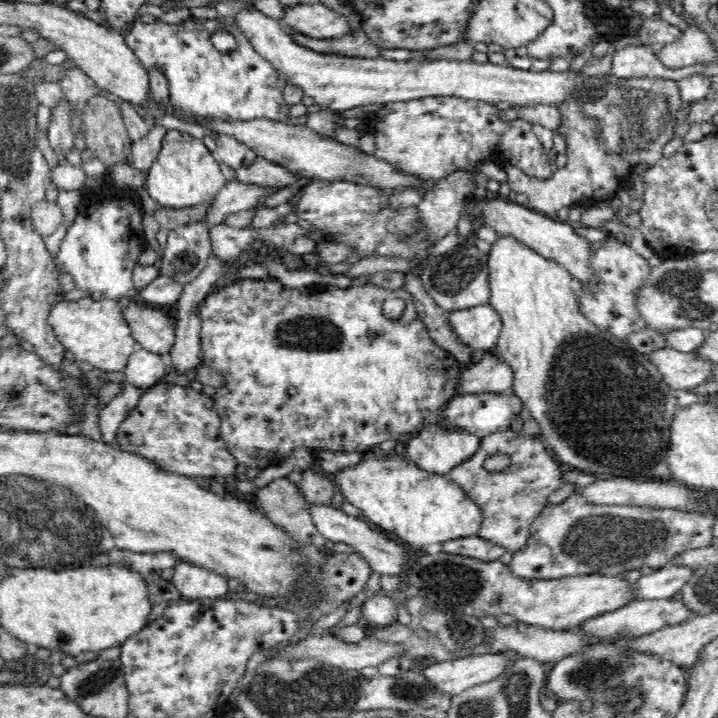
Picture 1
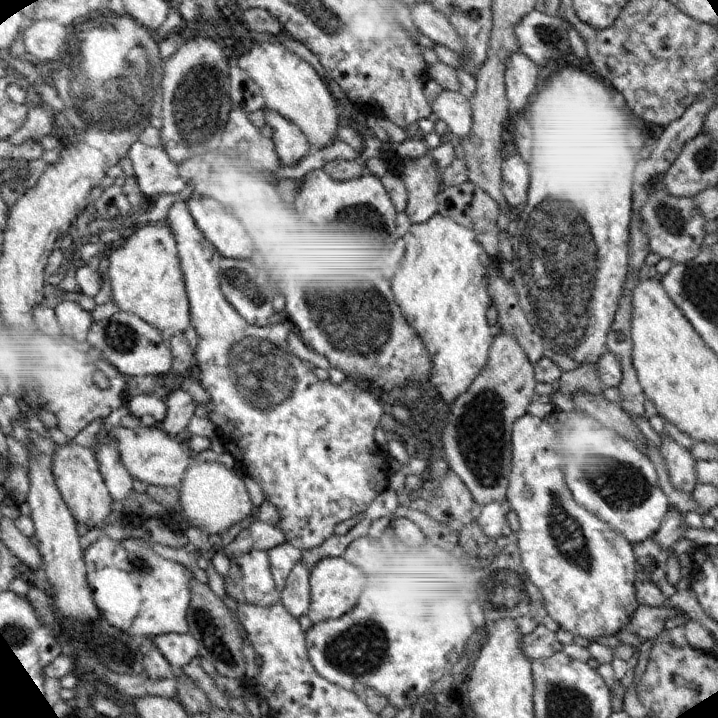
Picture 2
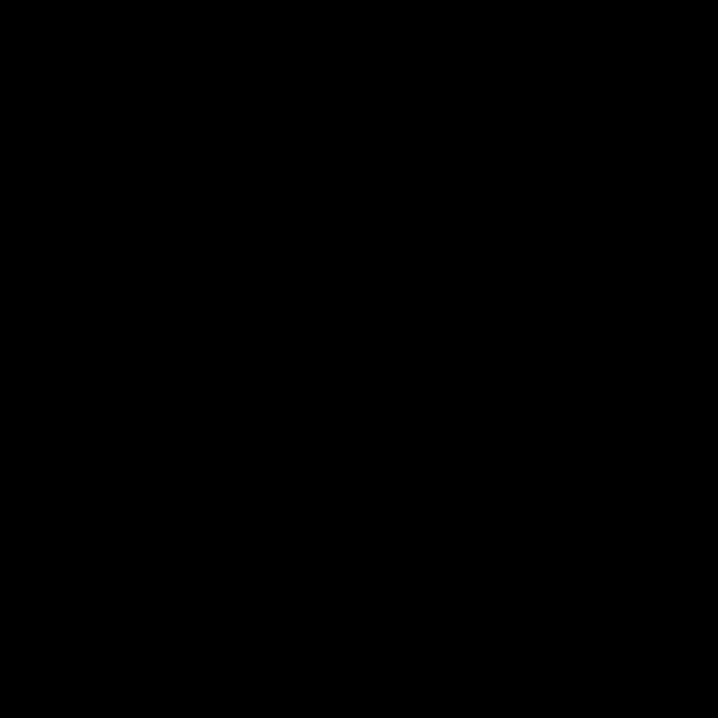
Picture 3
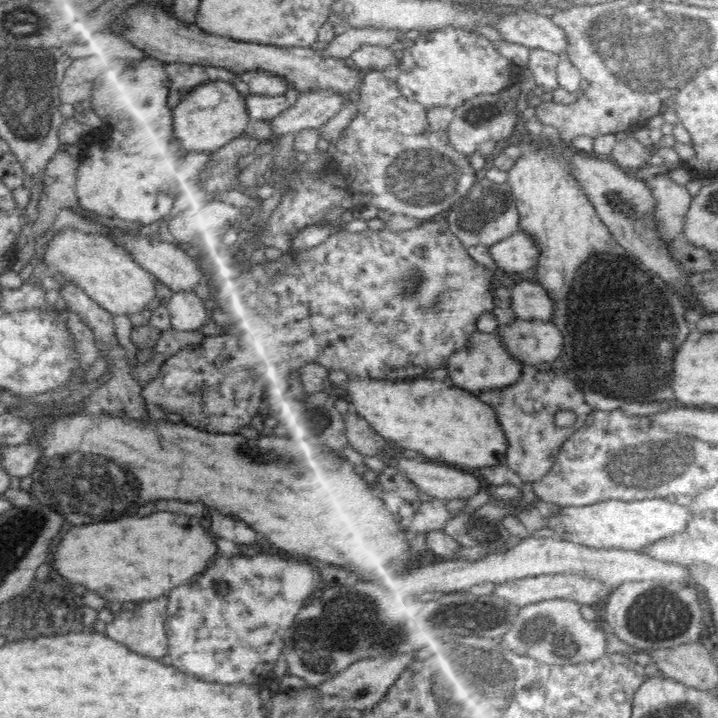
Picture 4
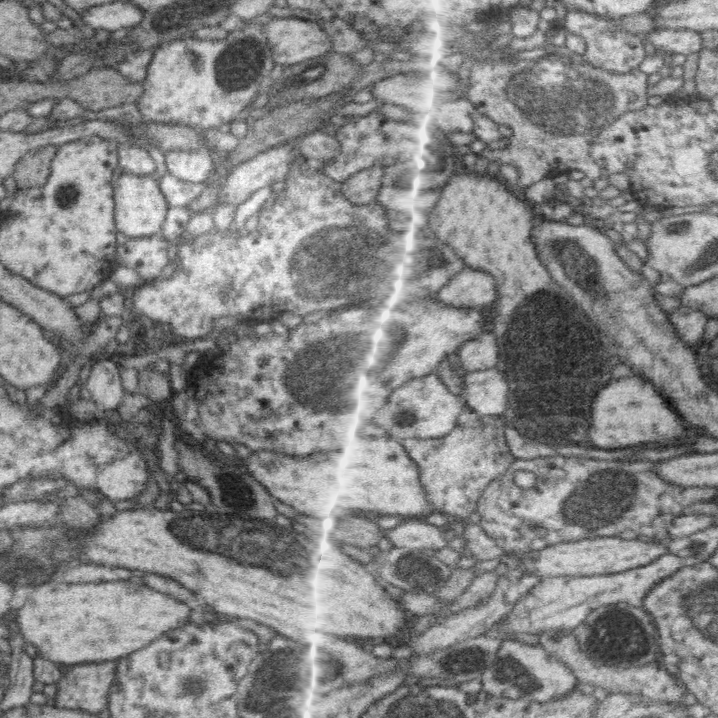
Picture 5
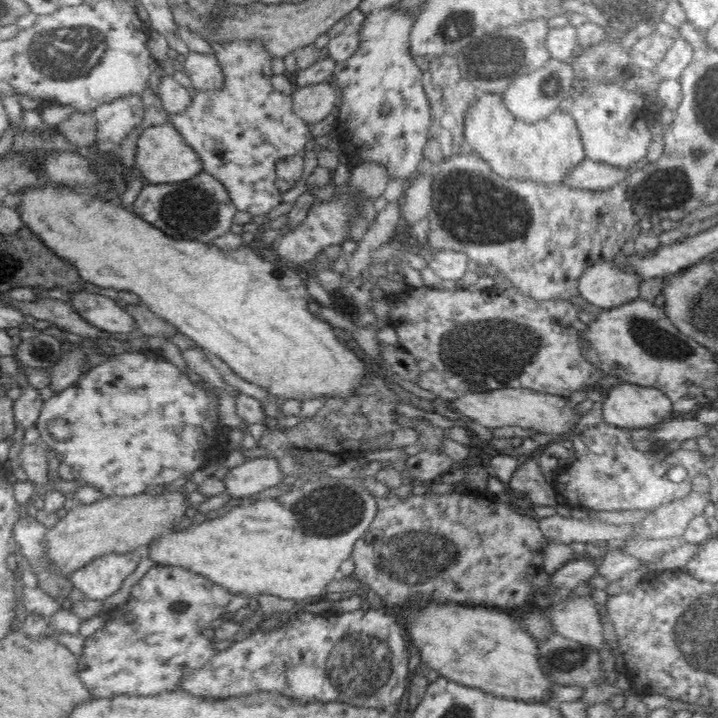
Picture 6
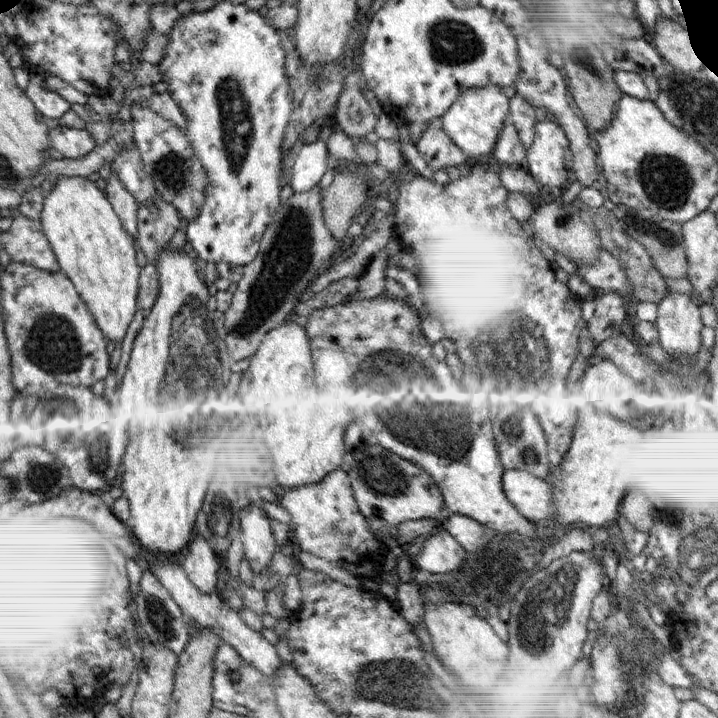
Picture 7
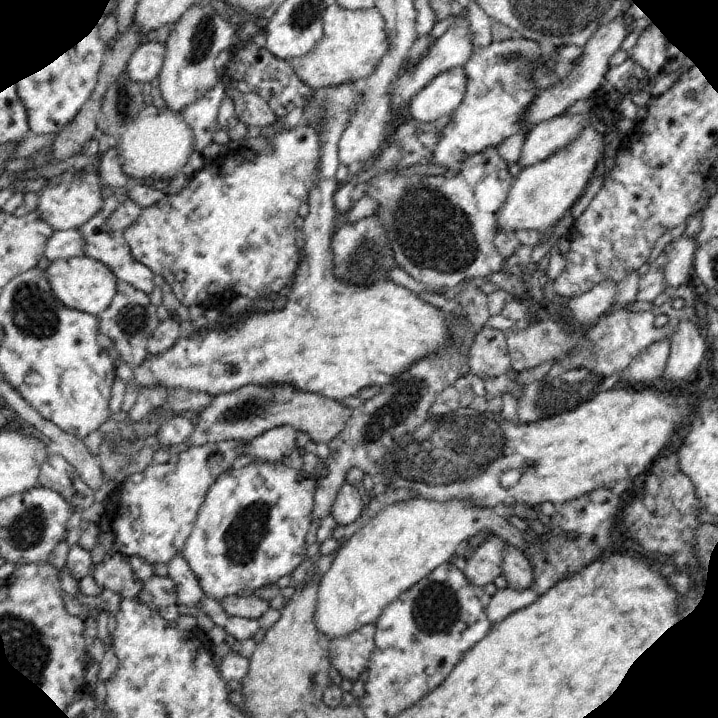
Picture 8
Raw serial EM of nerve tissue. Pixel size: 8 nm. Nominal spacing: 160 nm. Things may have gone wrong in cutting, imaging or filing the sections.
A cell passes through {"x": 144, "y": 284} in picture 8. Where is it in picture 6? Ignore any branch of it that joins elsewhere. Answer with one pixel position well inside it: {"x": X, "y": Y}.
{"x": 241, "y": 131}

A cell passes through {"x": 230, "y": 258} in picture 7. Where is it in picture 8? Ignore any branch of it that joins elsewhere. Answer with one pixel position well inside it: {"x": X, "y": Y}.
{"x": 154, "y": 516}

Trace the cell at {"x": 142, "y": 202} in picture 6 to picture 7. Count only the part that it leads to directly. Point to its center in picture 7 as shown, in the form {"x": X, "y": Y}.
{"x": 437, "y": 151}

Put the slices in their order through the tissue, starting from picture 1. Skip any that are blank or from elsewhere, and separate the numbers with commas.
1, 4, 5, 7, 2, 8, 6

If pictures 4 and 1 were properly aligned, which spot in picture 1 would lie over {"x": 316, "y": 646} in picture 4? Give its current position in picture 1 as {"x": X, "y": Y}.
{"x": 273, "y": 696}

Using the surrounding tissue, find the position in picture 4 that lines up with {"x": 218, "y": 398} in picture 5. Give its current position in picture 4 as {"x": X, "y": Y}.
{"x": 304, "y": 303}

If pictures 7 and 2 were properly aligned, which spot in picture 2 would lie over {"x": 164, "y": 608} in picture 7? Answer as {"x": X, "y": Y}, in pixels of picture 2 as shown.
{"x": 558, "y": 59}

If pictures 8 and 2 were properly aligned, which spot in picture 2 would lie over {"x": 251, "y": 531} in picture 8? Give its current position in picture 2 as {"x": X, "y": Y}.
{"x": 604, "y": 466}

